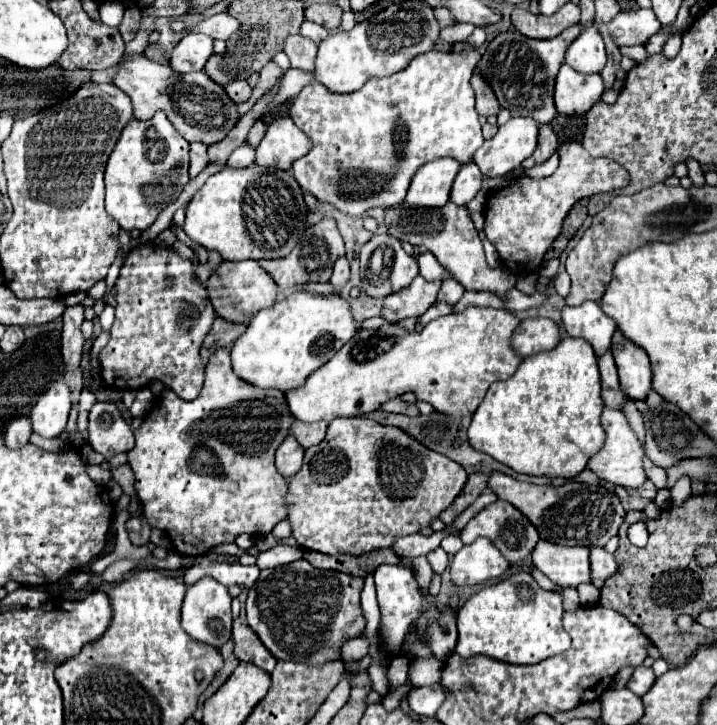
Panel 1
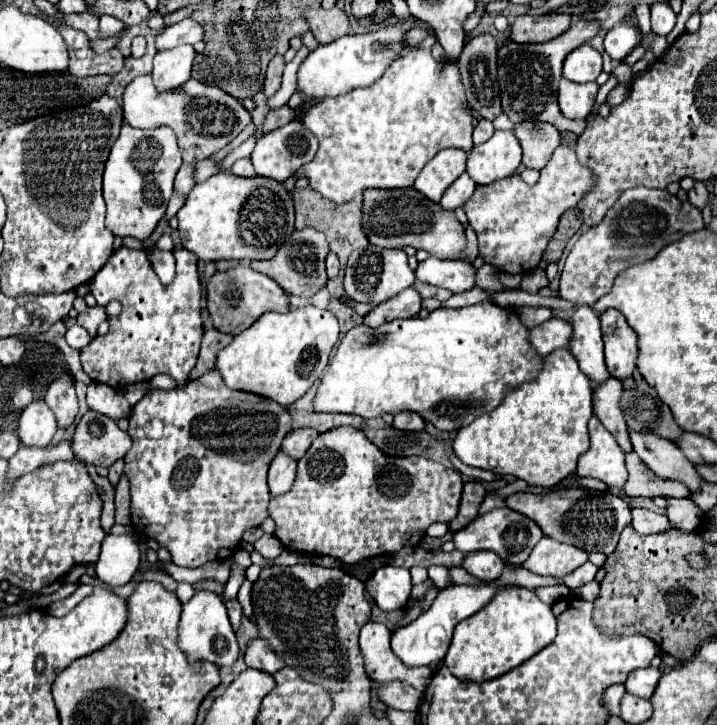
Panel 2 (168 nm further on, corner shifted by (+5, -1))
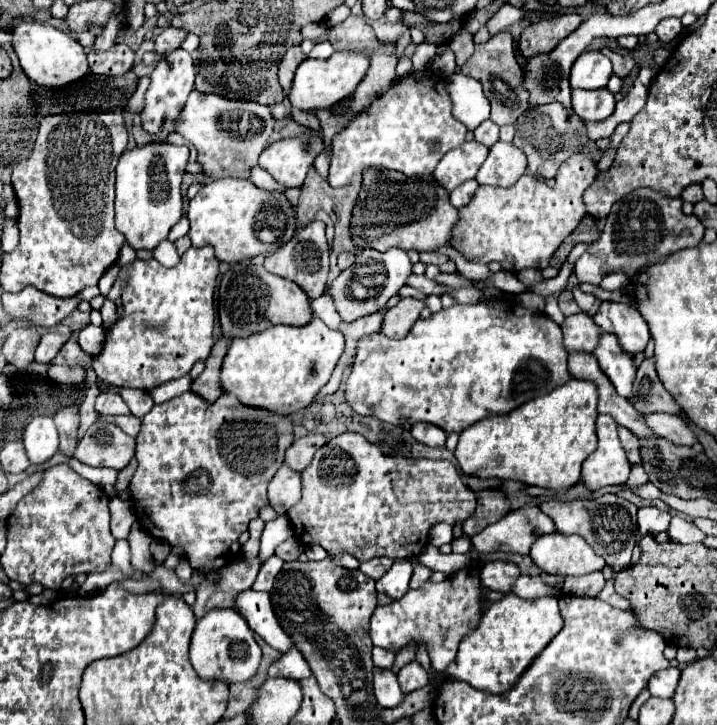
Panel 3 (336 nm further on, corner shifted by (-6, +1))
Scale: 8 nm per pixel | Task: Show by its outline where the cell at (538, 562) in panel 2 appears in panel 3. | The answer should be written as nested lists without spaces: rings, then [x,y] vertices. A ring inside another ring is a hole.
[[[552,533],[540,537],[530,551],[532,561],[550,575],[586,575],[604,569],[604,559],[580,535]]]

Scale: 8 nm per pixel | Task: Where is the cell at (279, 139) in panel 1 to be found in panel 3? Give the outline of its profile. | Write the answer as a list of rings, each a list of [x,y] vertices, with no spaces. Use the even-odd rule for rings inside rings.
[[[306,131],[300,137],[282,139],[266,147],[258,159],[258,165],[266,169],[280,185],[300,187],[312,161],[322,149],[324,143],[318,135],[314,131]]]

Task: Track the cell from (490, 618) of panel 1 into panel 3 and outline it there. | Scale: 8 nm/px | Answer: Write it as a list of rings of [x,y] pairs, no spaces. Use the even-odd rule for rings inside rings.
[[[504,595],[500,601],[490,603],[482,615],[476,631],[472,631],[458,649],[456,659],[448,665],[444,675],[454,681],[464,681],[480,691],[506,693],[518,683],[518,677],[542,653],[542,649],[562,629],[562,615],[556,597],[522,599]]]

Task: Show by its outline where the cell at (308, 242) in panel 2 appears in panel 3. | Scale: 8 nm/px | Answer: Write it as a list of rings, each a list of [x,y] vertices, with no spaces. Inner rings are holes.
[[[314,221],[314,223],[306,225],[304,229],[296,231],[296,235],[282,249],[278,249],[276,253],[272,253],[272,255],[266,257],[264,267],[270,273],[274,273],[278,277],[284,277],[284,279],[290,279],[296,285],[300,285],[308,297],[312,297],[312,299],[320,297],[324,293],[324,289],[326,289],[328,253],[330,253],[330,247],[328,247],[324,229],[326,227],[324,227],[322,221]]]

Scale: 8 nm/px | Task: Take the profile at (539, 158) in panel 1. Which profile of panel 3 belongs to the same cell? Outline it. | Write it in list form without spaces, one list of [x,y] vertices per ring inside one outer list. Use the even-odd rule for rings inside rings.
[[[548,103],[538,105],[534,109],[528,109],[518,121],[516,121],[516,135],[512,145],[522,149],[528,157],[528,171],[532,175],[554,179],[558,167],[574,153],[580,153],[580,149],[588,143],[588,133],[584,127],[584,121],[576,117],[576,113],[570,115],[570,111],[560,103]]]

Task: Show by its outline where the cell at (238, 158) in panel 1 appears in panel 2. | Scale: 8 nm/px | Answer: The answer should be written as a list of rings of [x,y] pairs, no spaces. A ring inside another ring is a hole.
[[[237,159],[231,167],[231,173],[233,175],[239,175],[239,177],[251,177],[255,175],[253,171],[253,165],[251,165],[251,159]]]

